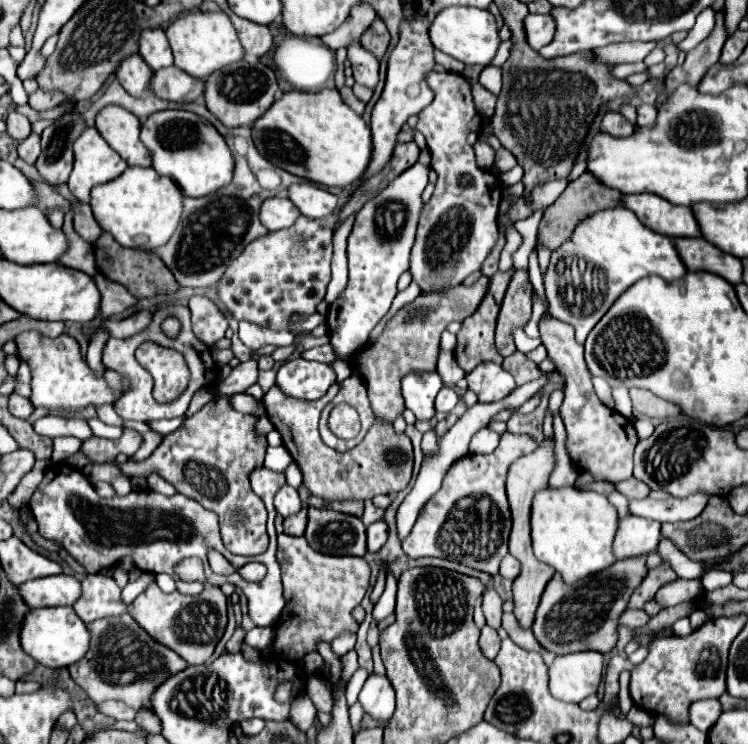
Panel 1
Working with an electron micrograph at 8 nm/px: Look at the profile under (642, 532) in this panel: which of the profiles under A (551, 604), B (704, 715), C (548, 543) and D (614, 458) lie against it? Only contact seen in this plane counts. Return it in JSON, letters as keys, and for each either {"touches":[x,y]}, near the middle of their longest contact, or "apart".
{"A":{"touches":[631,557]},"B":"apart","C":{"touches":[613,540]},"D":"apart"}

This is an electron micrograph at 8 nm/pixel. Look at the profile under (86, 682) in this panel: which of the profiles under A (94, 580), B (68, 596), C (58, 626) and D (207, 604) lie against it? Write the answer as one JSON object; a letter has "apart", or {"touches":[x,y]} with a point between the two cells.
{"A":{"touches":[106,617]},"B":"apart","C":{"touches":[87,648]},"D":{"touches":[155,639]}}

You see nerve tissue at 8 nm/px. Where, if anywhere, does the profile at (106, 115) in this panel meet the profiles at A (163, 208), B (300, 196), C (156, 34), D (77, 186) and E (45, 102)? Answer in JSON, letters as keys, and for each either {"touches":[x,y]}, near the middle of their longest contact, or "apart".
{"A":{"touches":[139,165]},"B":"apart","C":"apart","D":{"touches":[111,146]},"E":"apart"}

